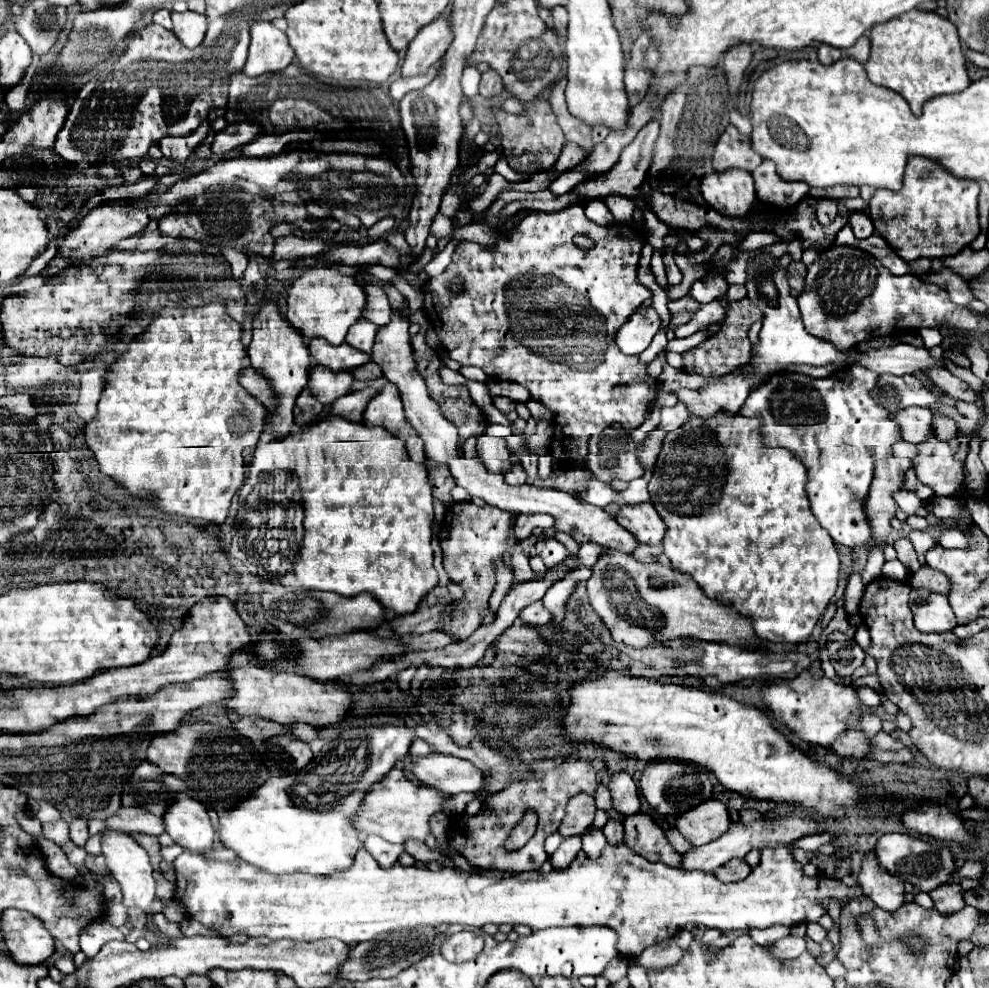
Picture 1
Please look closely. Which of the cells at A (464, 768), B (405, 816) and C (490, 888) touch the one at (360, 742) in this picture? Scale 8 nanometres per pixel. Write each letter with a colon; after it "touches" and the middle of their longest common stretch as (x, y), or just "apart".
A: touches (402, 758)
B: touches (363, 798)
C: touches (301, 871)

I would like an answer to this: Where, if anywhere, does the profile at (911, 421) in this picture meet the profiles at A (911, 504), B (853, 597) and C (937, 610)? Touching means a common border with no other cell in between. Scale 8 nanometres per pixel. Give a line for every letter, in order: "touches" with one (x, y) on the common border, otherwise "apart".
A: apart
B: apart
C: apart

